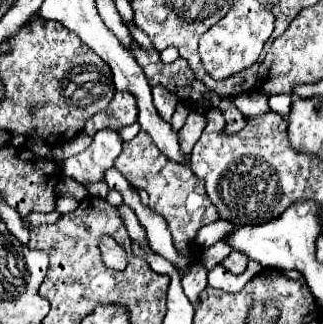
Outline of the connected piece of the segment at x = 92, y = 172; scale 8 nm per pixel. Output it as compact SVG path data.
M99 130L85 152L63 162L65 176L72 177L81 184L101 180L103 170L111 168L115 158L121 154L121 144L123 140L119 136L119 130Z

